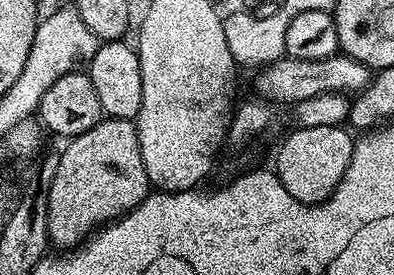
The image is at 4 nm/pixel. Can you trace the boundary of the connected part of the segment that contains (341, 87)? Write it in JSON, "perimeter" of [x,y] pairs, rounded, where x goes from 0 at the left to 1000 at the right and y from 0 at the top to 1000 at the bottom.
{"perimeter":[[[868,185],[848,193],[835,215],[754,215],[718,204],[678,236],[660,265],[668,269],[657,280],[655,349],[693,375],[701,375],[698,367],[746,375],[794,360],[794,345],[825,345],[827,338],[909,345],[947,291],[944,255],[934,251],[926,229],[883,207]]]}

